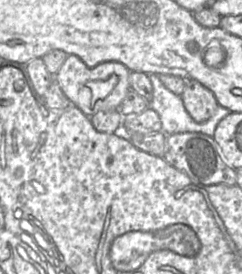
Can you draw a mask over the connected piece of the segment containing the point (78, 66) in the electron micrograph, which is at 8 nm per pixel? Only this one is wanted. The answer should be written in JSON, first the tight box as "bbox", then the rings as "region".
{"bbox":[54,54,130,118],"region":[[[69,54],[54,79],[71,101],[71,106],[76,106],[90,118],[102,110],[119,110],[130,90],[129,75],[130,70],[120,62],[107,61],[88,67],[77,55]]]}

